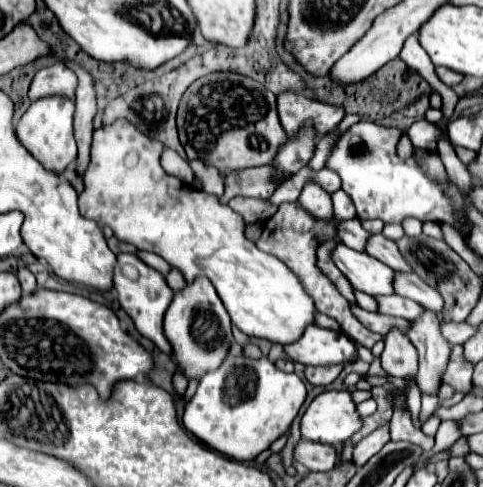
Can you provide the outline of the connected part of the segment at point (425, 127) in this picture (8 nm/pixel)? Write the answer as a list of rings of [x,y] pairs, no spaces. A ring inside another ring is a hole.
[[[418,120],[414,122],[410,128],[408,128],[408,138],[412,140],[412,144],[416,148],[422,148],[422,150],[436,150],[436,144],[438,144],[438,138],[440,138],[440,132],[434,124],[426,122],[426,120]]]

